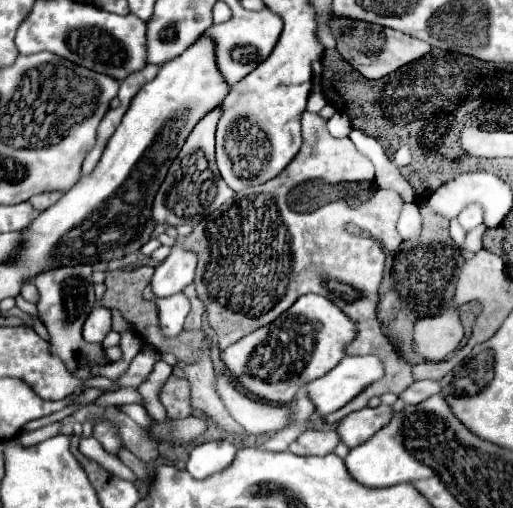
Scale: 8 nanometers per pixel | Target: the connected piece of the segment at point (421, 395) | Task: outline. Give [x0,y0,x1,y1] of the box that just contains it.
[398,380,438,404]

